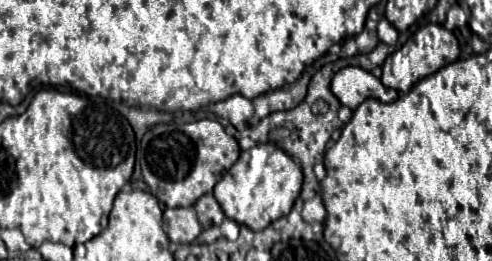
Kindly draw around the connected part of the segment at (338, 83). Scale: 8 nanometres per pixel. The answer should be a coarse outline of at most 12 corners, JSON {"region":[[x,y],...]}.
{"region":[[360,67],[340,69],[330,89],[356,109],[368,97],[382,103],[398,99],[378,77]]}

